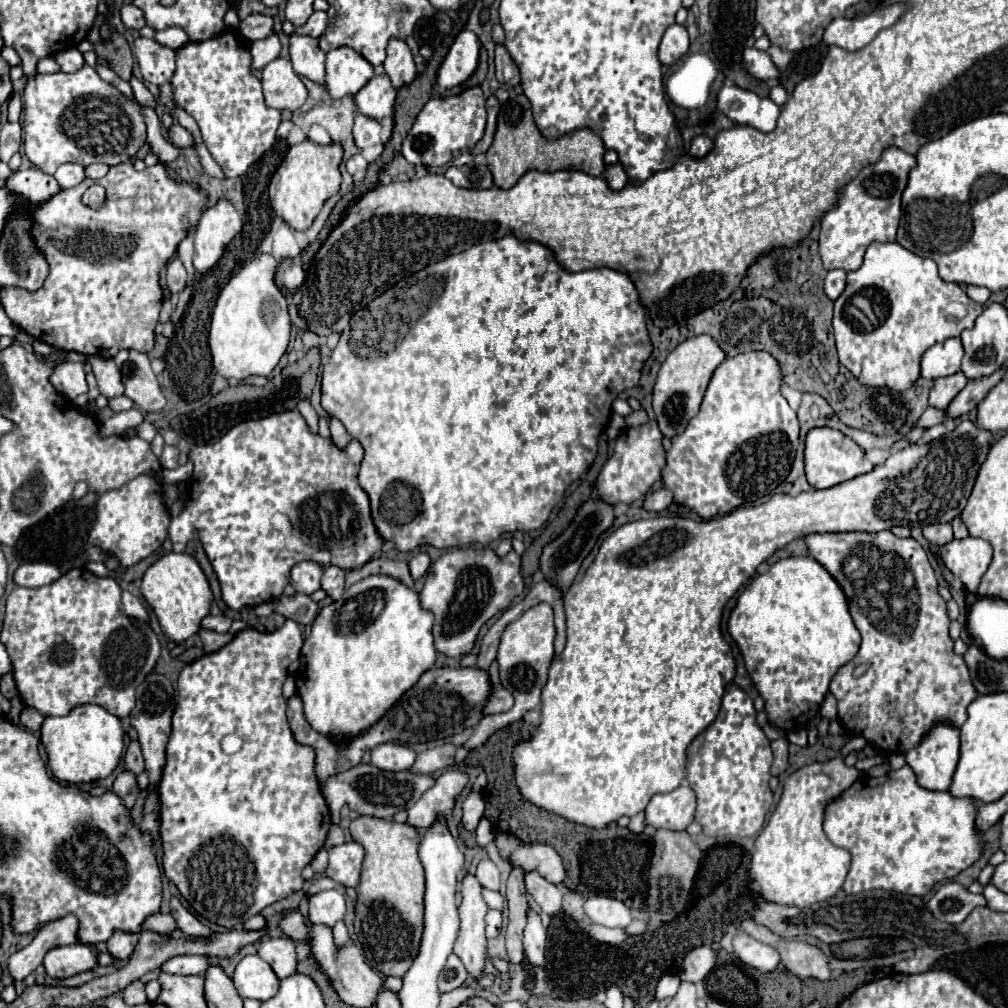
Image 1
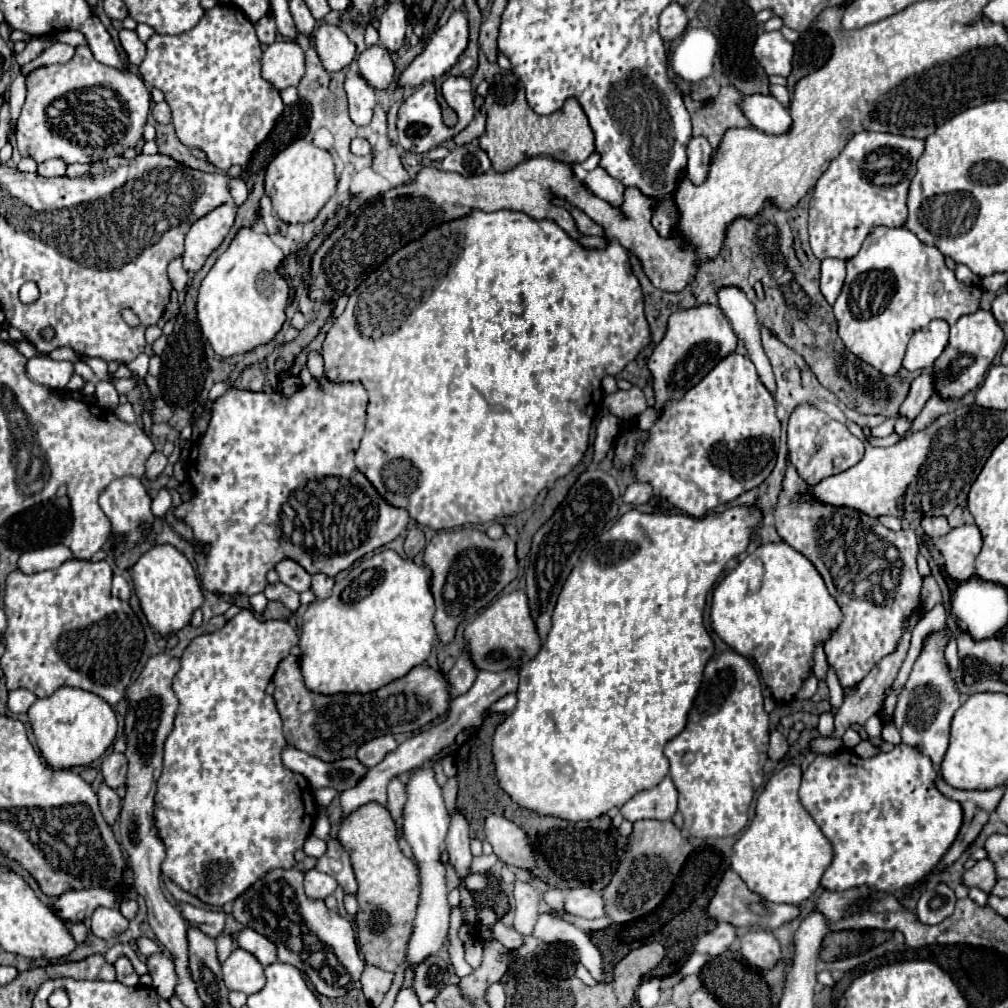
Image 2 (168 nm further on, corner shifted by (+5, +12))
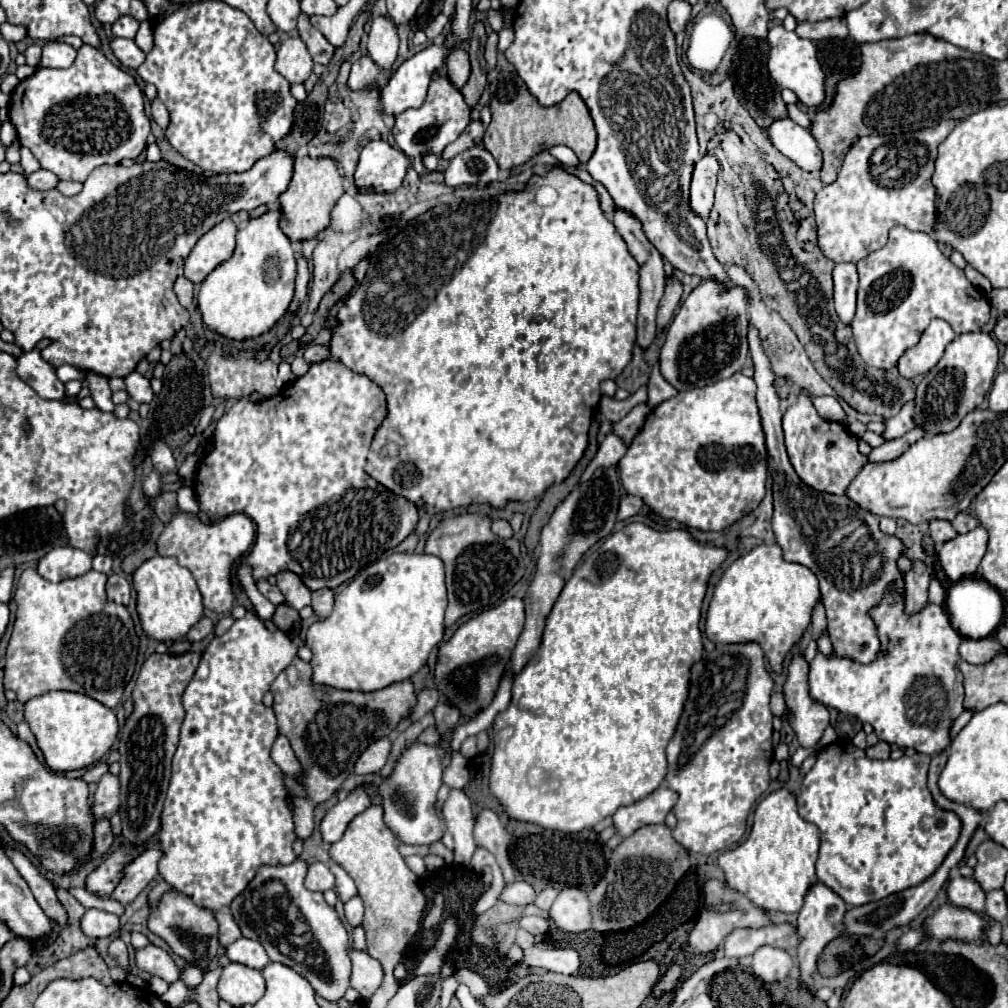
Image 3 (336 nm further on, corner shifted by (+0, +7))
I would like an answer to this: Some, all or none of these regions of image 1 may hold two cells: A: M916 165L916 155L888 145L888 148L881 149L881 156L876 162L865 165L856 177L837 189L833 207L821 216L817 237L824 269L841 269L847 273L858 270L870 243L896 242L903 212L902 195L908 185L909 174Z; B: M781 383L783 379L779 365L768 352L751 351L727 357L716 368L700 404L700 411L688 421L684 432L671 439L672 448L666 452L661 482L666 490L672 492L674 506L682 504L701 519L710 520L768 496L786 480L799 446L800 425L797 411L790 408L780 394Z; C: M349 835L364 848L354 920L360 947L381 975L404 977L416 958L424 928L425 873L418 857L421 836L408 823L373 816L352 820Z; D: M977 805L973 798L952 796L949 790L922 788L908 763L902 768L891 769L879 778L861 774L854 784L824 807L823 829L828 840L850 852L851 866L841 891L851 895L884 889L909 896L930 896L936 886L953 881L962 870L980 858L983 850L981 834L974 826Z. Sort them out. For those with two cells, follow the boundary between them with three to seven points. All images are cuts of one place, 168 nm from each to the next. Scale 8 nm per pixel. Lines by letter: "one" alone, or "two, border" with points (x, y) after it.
A: one
B: one
C: one
D: one

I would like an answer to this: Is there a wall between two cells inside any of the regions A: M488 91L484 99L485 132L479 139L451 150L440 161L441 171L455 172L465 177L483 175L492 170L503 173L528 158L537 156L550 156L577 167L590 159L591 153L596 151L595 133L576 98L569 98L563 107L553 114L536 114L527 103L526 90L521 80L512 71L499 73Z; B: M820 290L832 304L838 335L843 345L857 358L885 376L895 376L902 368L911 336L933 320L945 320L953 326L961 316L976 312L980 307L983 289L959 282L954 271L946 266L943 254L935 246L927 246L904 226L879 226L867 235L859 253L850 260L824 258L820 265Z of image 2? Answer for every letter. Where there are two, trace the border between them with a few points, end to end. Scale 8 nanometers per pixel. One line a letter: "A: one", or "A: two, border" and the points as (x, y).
A: two, border (478, 139), (479, 146), (486, 154), (493, 169)
B: two, border (846, 261), (843, 284), (832, 305)

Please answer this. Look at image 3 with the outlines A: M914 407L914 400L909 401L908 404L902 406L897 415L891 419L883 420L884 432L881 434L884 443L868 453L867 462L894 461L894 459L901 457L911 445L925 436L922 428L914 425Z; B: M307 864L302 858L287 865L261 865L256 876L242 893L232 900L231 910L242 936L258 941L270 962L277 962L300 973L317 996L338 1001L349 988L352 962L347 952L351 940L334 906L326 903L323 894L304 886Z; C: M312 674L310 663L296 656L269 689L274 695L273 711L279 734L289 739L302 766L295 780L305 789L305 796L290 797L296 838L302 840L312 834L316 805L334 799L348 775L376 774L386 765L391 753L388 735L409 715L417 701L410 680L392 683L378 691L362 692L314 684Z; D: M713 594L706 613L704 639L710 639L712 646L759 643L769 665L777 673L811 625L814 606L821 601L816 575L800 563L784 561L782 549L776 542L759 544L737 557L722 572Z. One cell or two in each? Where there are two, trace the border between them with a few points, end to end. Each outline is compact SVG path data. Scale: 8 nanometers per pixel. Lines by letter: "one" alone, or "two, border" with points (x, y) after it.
A: two, border (914, 425), (903, 435), (884, 441)
B: one
C: two, border (387, 737), (381, 736), (374, 740), (356, 758), (353, 772)
D: one

